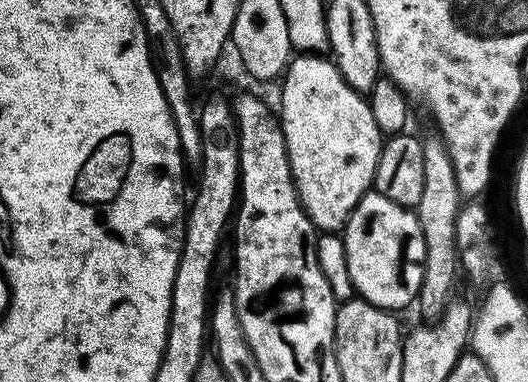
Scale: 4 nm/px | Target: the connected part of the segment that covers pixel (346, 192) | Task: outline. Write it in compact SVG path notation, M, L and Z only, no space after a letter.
M310 53L299 54L285 72L284 79L287 79L287 83L282 87L280 126L298 199L319 232L341 232L356 205L374 186L384 136L376 125L369 102L347 85L329 58L315 57Z

